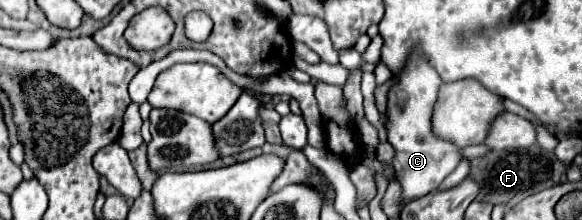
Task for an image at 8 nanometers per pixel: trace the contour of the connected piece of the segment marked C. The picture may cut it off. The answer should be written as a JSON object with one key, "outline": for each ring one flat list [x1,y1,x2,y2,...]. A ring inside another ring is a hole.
{"outline":[[416,52,410,56,410,62,396,78,398,82,388,94,388,142,396,150,392,164,396,168,396,180,402,186,400,200,412,202,420,196,426,196,428,192,434,192,440,182,458,166,462,156,458,152,458,146,446,140,438,140,432,134,430,118,438,98,438,88,442,84,436,70]]}

